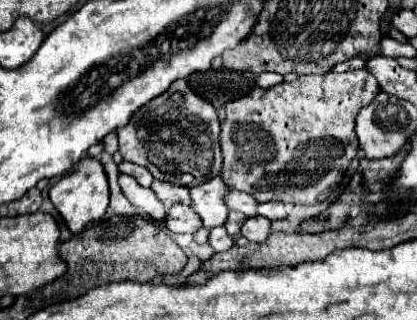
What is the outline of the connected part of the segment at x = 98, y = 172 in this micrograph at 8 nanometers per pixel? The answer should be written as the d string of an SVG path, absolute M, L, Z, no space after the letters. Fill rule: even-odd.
M82 157L78 161L78 165L74 167L72 173L64 175L52 189L50 189L50 201L54 203L54 207L58 209L60 217L64 219L66 227L70 229L70 233L78 235L86 225L90 225L92 221L102 219L102 215L108 209L108 179L106 173L100 165L98 159L92 157Z

